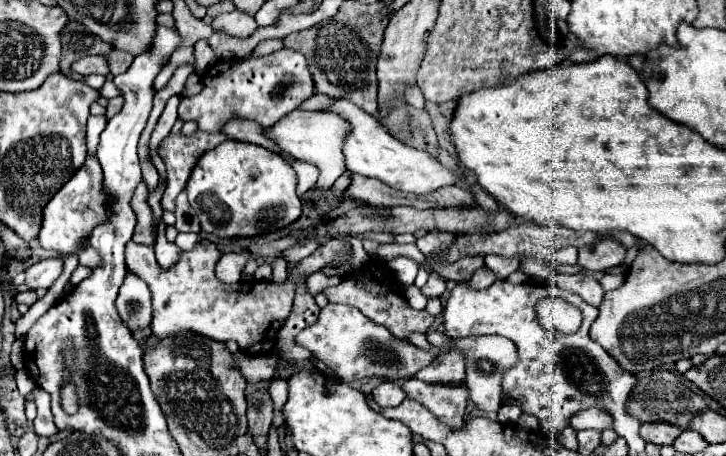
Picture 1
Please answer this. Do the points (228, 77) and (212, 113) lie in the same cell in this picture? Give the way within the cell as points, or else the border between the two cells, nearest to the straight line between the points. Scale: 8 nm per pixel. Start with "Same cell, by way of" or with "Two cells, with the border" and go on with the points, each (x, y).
Same cell, by way of (217, 95)

